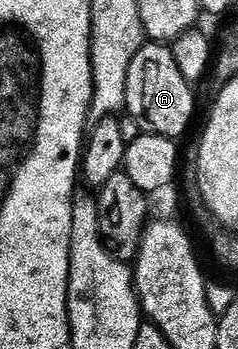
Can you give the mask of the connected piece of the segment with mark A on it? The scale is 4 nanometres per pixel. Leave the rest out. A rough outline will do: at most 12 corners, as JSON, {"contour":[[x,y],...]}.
{"contour":[[146,43],[128,67],[125,112],[178,139],[194,117],[174,50]]}

